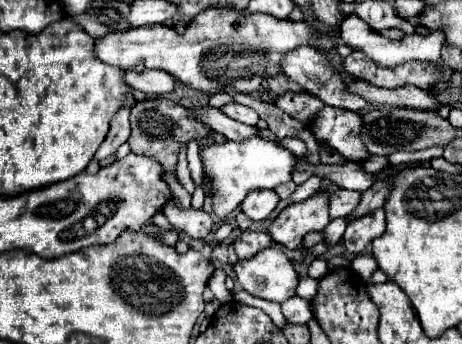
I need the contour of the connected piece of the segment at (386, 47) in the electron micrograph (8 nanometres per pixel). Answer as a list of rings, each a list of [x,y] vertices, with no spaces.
[[[346,16],[344,22],[340,24],[340,30],[338,30],[338,36],[340,40],[350,46],[352,50],[358,50],[362,54],[366,54],[372,62],[376,62],[378,66],[398,66],[402,62],[408,62],[408,60],[420,60],[420,62],[430,62],[430,64],[440,64],[442,62],[442,48],[444,48],[444,32],[440,30],[430,30],[428,34],[404,34],[402,40],[390,40],[386,36],[382,36],[378,30],[370,28],[364,20],[360,20],[358,16]]]

